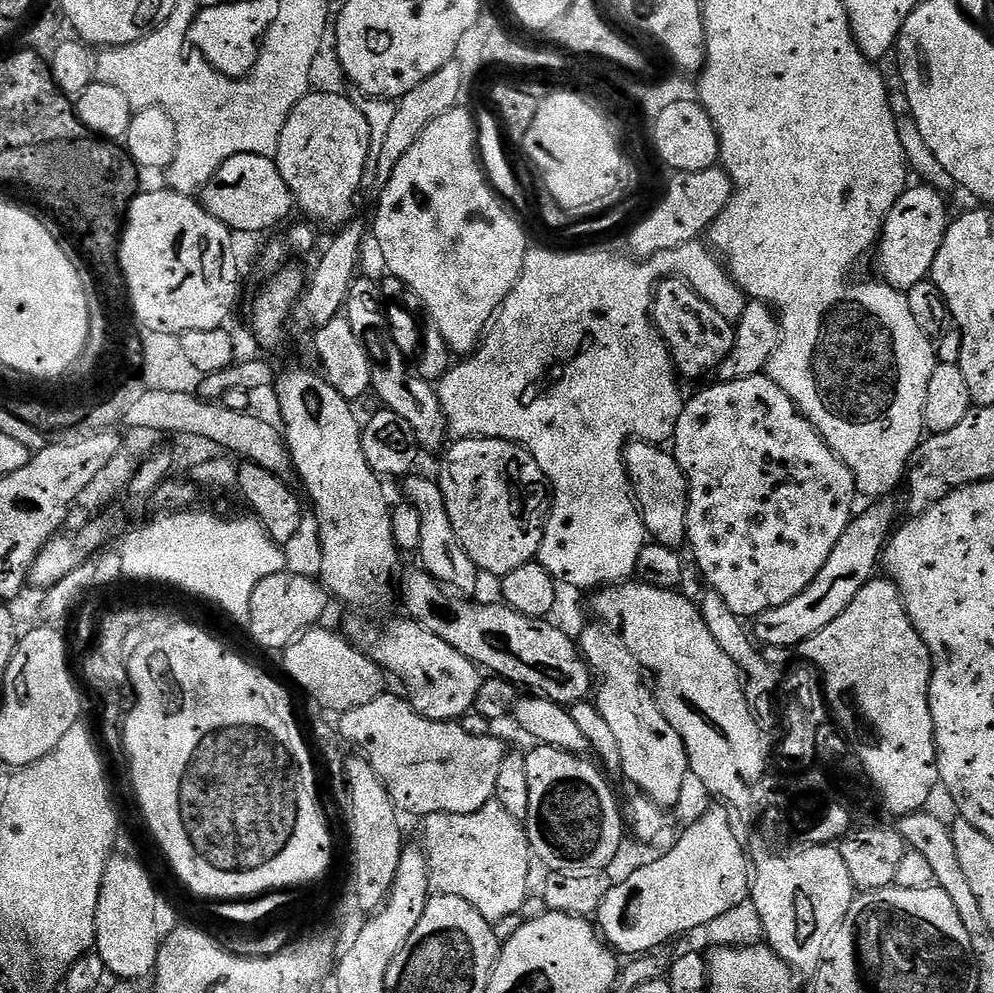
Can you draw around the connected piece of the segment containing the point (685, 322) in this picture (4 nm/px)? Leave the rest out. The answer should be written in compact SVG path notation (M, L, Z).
M665 278L656 285L652 320L672 354L673 365L681 377L715 373L734 346L733 321L722 318L706 298L702 298L683 278Z

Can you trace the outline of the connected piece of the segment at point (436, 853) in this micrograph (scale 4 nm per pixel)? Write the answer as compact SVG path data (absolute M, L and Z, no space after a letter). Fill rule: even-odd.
M493 798L482 810L474 810L474 814L430 814L423 817L424 841L422 847L428 858L428 877L432 892L437 896L450 894L454 898L462 898L478 910L488 920L499 922L508 920L511 916L519 917L525 911L524 903L528 900L528 875L534 865L534 853L528 846L528 833L525 825L515 820Z

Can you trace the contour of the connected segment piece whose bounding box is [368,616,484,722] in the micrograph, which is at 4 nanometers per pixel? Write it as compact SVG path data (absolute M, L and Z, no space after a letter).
M402 616L402 619L390 623L376 638L368 655L377 665L384 669L389 675L394 674L406 688L404 690L406 699L412 709L424 720L456 722L464 714L469 714L475 707L478 692L484 681L484 674L479 665L466 658L456 647L450 646L448 642L442 641L432 631L417 623L415 620Z

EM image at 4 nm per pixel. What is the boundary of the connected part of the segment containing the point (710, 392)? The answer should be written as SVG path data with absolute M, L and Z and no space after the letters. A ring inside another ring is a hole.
M766 374L742 378L734 382L715 382L704 388L693 400L689 399L680 411L676 423L674 455L678 466L688 479L688 539L687 547L692 547L692 556L704 575L707 587L711 591L722 594L722 602L734 610L741 618L755 618L766 610L774 610L774 606L786 606L790 598L798 598L818 578L818 570L826 566L826 558L830 558L830 550L838 546L838 538L846 530L846 526L854 519L852 507L858 501L854 474L834 454L834 450L818 434L818 430L796 408L796 403L780 389Z

